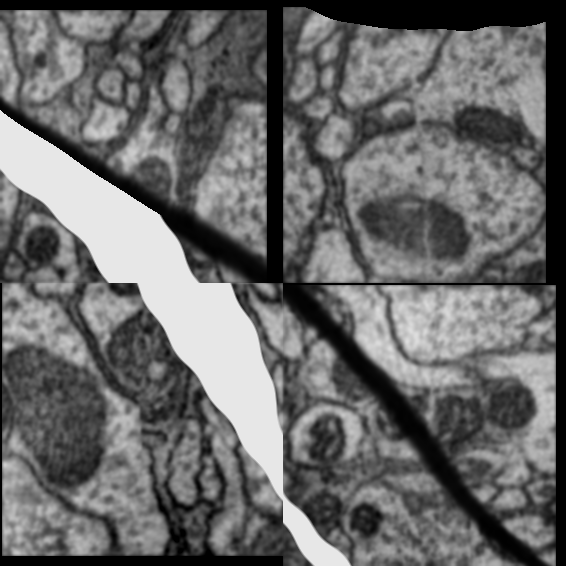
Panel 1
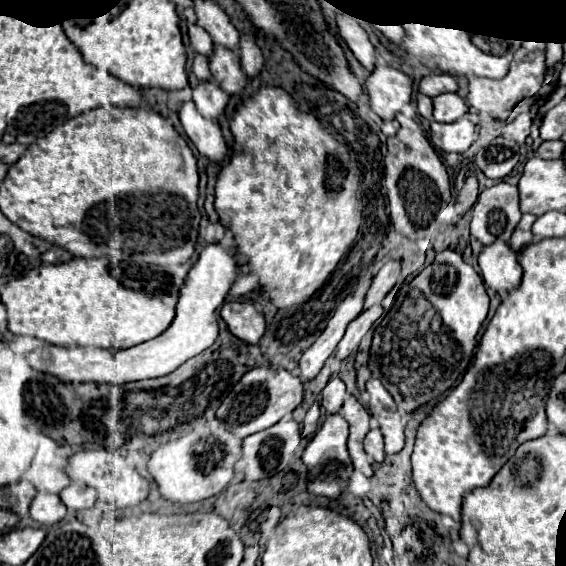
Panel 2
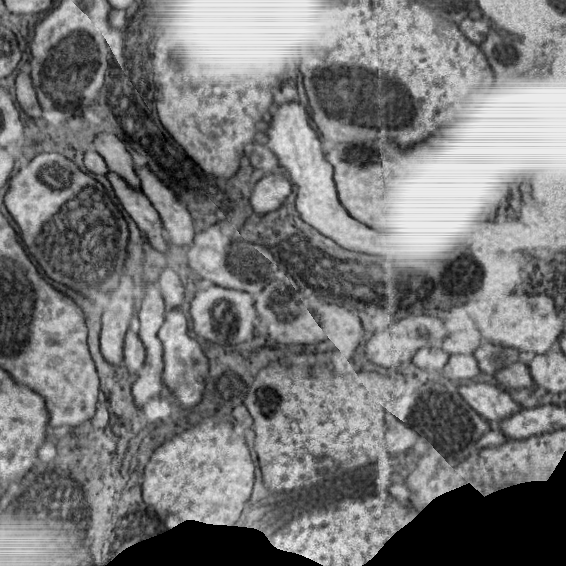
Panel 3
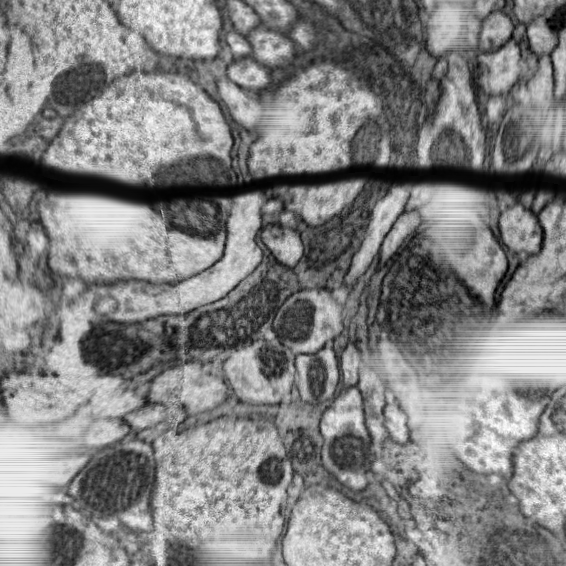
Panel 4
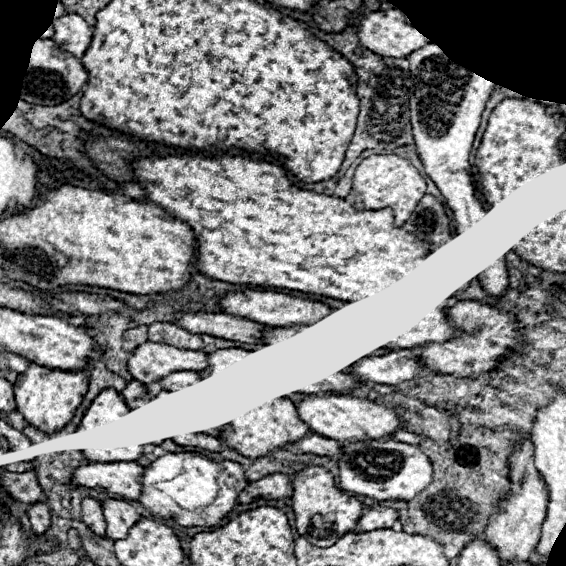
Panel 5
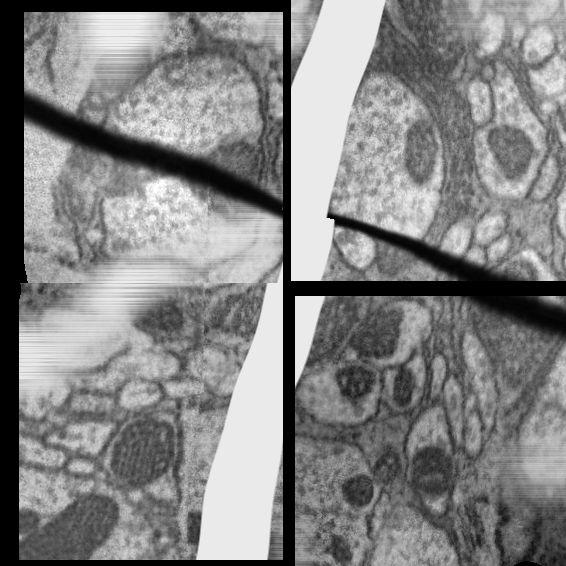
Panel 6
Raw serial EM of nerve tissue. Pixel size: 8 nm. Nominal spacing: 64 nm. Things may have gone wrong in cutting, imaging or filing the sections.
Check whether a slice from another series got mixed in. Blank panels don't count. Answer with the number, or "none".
5

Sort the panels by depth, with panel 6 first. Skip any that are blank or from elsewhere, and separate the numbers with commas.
6, 4, 2, 3, 1

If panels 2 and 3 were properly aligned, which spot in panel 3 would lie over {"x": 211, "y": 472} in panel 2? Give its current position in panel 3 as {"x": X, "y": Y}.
{"x": 276, "y": 319}

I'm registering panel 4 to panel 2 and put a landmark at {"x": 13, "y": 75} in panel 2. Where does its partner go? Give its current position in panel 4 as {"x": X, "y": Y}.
{"x": 53, "y": 46}

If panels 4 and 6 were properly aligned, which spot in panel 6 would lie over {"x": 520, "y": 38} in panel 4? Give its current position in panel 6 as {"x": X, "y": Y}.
{"x": 563, "y": 52}

